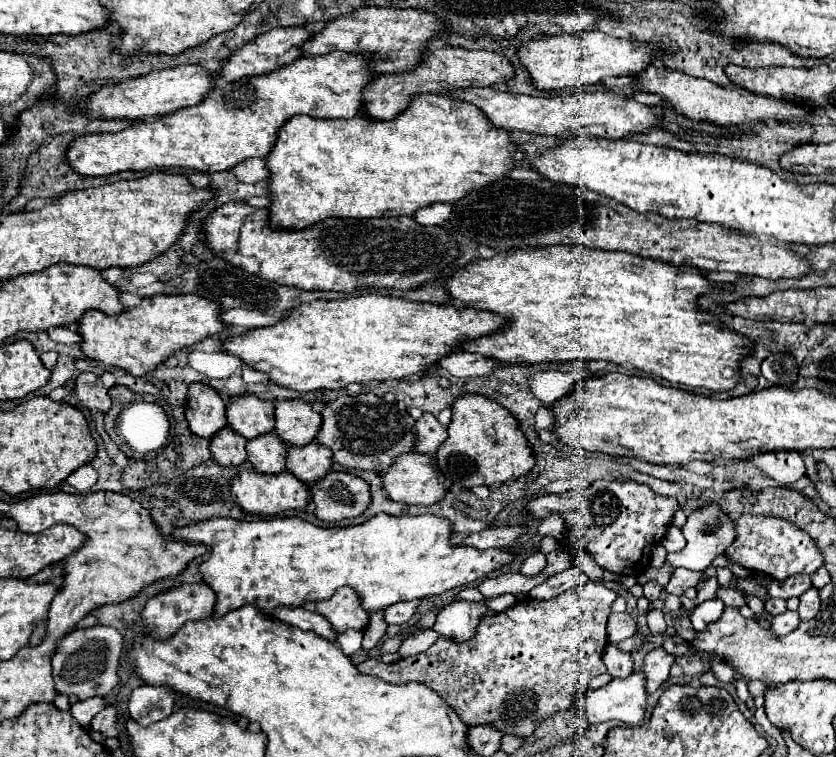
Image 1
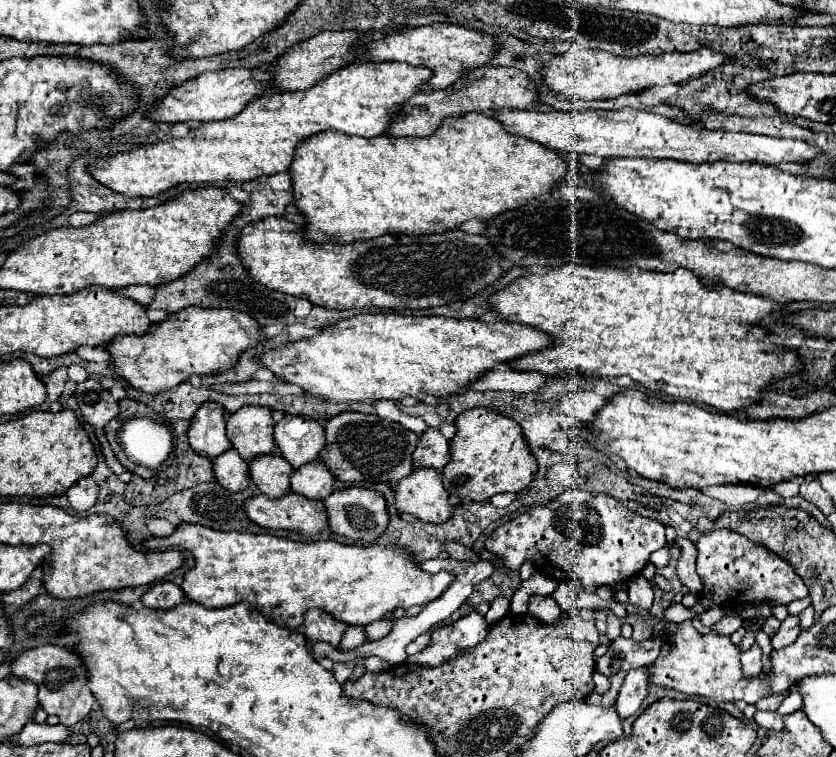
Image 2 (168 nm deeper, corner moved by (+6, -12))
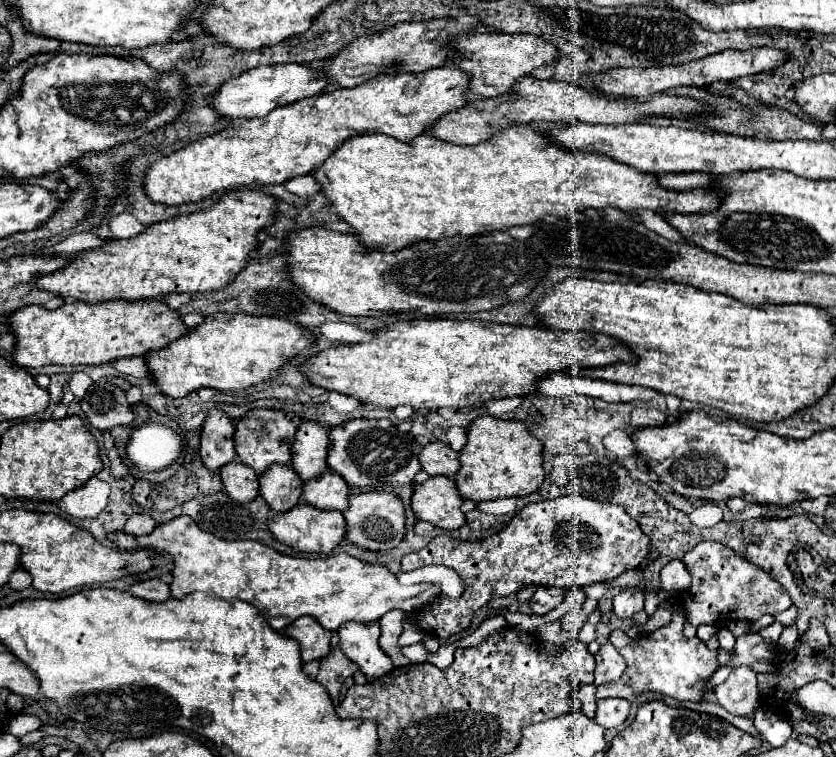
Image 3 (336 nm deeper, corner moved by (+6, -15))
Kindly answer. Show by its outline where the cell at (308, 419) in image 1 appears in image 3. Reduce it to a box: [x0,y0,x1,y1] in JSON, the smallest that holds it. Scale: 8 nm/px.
[291,421,329,481]

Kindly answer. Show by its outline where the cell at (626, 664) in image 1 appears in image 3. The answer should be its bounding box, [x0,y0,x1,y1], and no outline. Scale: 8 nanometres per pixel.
[573,685,597,717]

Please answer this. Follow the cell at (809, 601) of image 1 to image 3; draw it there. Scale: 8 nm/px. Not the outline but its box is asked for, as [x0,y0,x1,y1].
[717,633,769,667]

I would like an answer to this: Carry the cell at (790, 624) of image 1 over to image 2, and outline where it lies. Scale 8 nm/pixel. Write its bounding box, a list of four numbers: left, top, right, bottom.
[741,644,763,676]

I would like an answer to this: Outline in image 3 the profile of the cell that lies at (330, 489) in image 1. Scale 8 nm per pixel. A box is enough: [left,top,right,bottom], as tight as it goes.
[343,491,405,551]

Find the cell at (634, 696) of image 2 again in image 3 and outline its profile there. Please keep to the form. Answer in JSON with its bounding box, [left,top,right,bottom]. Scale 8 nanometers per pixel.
[593,699,629,729]

